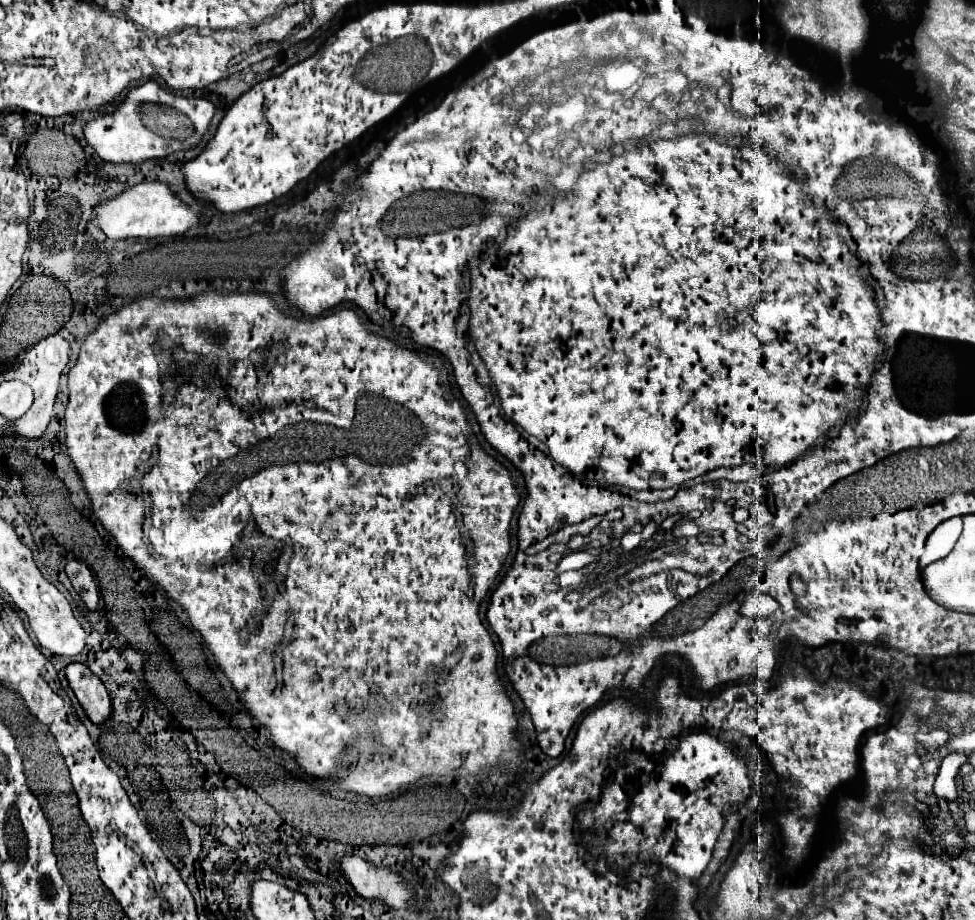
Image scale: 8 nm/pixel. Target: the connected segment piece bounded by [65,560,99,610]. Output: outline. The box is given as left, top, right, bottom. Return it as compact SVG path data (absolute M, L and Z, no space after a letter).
M71 560L71 562L67 562L65 572L67 572L75 592L85 602L85 606L89 610L95 610L97 604L99 604L99 586L97 586L89 566L85 562L81 562L81 560Z

